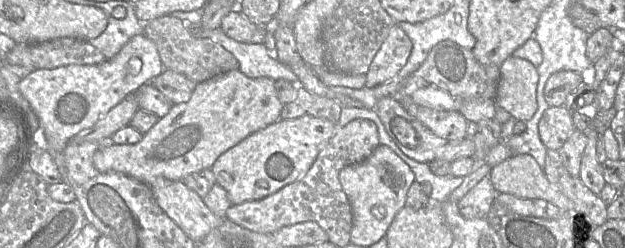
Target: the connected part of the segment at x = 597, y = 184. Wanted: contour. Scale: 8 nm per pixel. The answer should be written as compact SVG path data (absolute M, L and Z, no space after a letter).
M592 120L592 130L591 131L582 131L587 135L588 142L584 149L581 165L580 165L580 172L579 172L579 179L582 183L588 187L594 194L599 195L602 191L603 187L607 184L603 175L602 175L602 168L601 164L598 162L596 158L596 144L598 141L598 133L596 130L593 129L593 120Z

